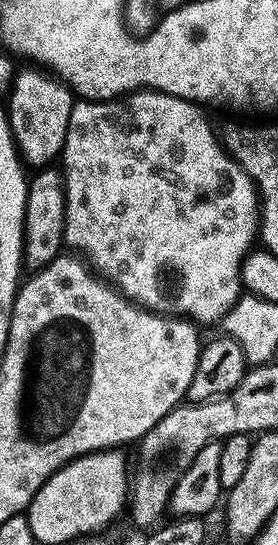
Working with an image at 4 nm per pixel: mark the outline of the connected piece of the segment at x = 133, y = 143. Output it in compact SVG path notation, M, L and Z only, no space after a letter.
M144 89L132 91L126 97L96 101L79 99L69 113L69 129L65 133L65 145L61 156L63 192L65 193L64 244L78 253L89 264L96 275L119 288L132 303L155 311L159 315L174 315L190 319L196 324L218 324L241 296L240 275L243 259L250 254L257 243L259 234L259 204L261 196L239 163L223 146L217 131L211 128L202 106L190 103L188 99L166 95L160 91Z

